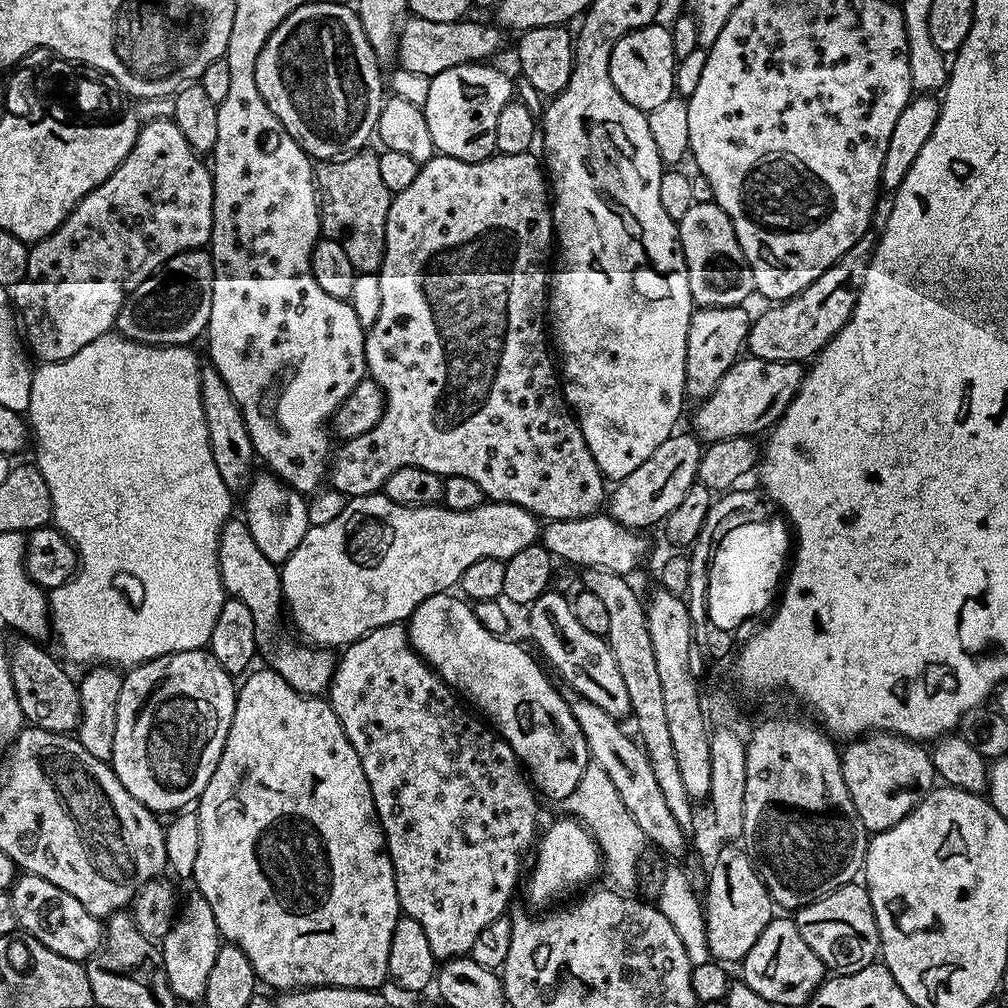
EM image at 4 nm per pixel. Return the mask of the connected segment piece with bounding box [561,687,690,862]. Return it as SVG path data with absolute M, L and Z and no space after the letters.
M565 687L561 691L561 696L570 706L571 713L579 724L579 729L587 738L588 755L591 761L600 765L602 770L606 770L610 782L617 787L622 804L638 823L638 828L642 830L645 839L651 845L653 842L668 857L674 859L671 861L680 861L678 859L683 856L686 848L689 849L690 840L667 807L646 751L632 736L631 739L622 730L623 725L612 715L606 714L604 710L599 709L588 699L582 698L572 688Z

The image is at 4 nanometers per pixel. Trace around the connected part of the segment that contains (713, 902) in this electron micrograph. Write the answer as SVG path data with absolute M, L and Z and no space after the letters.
M721 847L710 867L708 897L705 895L702 900L708 951L713 961L740 962L746 954L750 954L750 946L758 942L758 934L762 934L762 930L766 930L768 923L774 919L774 905L743 847Z

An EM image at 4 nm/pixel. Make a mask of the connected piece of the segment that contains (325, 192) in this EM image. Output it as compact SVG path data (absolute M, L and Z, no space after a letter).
M361 150L351 156L325 160L314 168L318 189L320 227L329 240L337 240L357 273L379 273L384 257L384 227L393 193L386 190L378 171L375 151Z

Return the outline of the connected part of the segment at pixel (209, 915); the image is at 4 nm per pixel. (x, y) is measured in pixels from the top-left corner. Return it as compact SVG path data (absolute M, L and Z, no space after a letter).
M192 892L185 904L183 901L179 914L173 921L172 928L164 936L160 949L163 954L164 969L171 992L179 1001L201 1001L206 990L206 981L211 967L217 958L221 945L221 935L214 922L214 912L205 896Z

